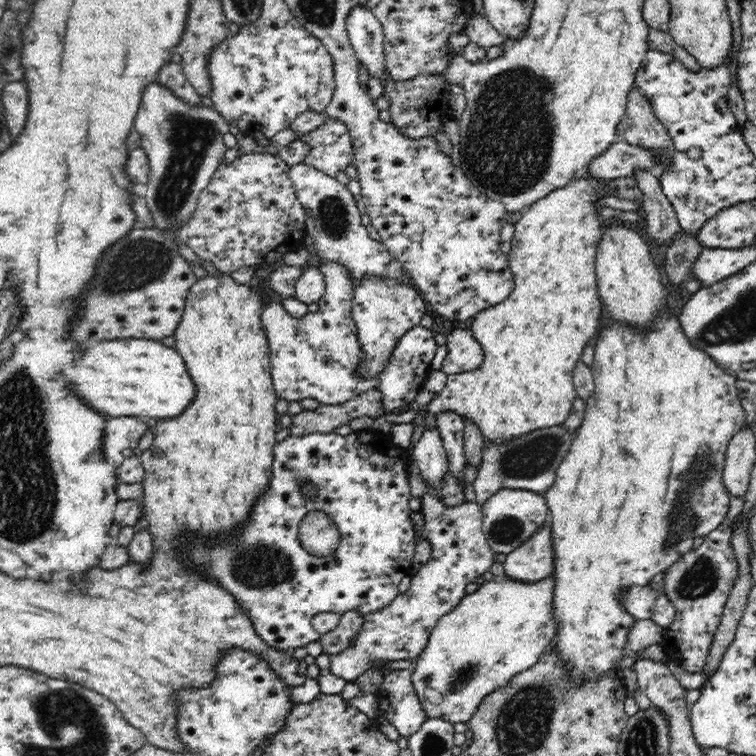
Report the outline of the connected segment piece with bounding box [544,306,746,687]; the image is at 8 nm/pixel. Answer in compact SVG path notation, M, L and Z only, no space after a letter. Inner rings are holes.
M669 309L659 314L649 333L636 333L634 329L612 322L600 332L595 344L594 360L591 371L595 380L595 391L586 402L582 425L574 434L572 447L558 466L554 485L544 494L549 507L550 545L554 551L554 596L552 596L552 621L556 623L554 638L546 651L558 653L558 659L564 667L564 681L572 687L581 687L588 681L597 681L604 673L618 670L616 664L624 657L628 647L628 633L635 618L623 607L619 599L630 587L648 586L659 573L672 567L685 552L692 550L696 543L720 526L726 518L730 503L730 494L722 483L725 464L725 450L729 441L742 429L744 408L736 395L736 379L720 369L706 353L690 344L678 317Z

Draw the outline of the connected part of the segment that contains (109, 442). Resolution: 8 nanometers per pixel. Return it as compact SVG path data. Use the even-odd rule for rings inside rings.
M110 418L104 428L104 436L101 440L101 450L107 462L112 462L117 468L128 458L134 455L134 450L138 447L149 426L146 426L140 418Z

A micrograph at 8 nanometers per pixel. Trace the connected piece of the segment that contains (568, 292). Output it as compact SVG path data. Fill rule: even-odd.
M591 172L582 178L576 176L568 186L522 211L507 254L515 278L514 288L504 302L479 312L469 326L484 349L483 363L475 371L447 375L445 388L430 403L432 413L452 411L465 416L478 425L486 441L494 443L511 440L536 429L562 425L568 418L577 397L572 370L602 324L595 256L600 239L611 225L600 216L604 207L601 200L615 196L609 182L596 178Z

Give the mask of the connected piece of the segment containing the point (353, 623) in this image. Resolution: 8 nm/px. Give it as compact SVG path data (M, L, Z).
M358 611L345 612L340 615L339 624L321 636L323 652L330 655L340 654L353 645L363 625L363 618Z

